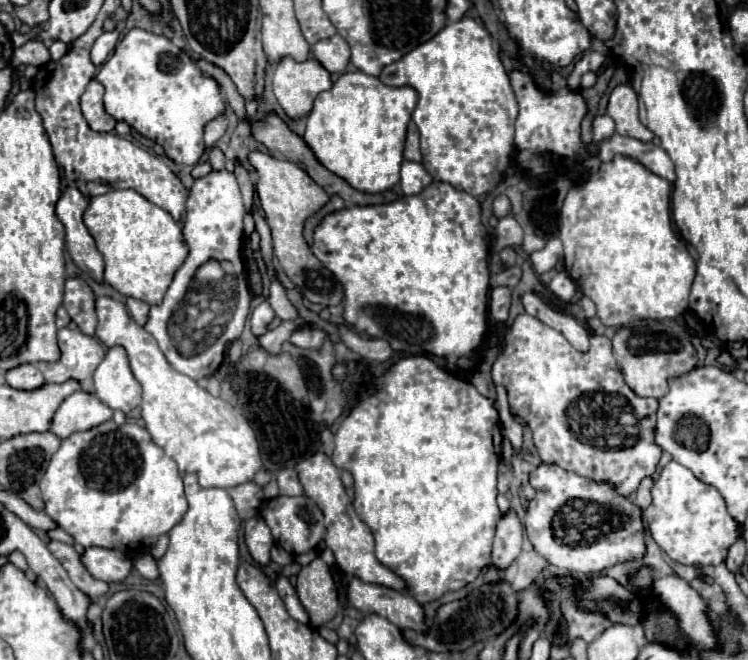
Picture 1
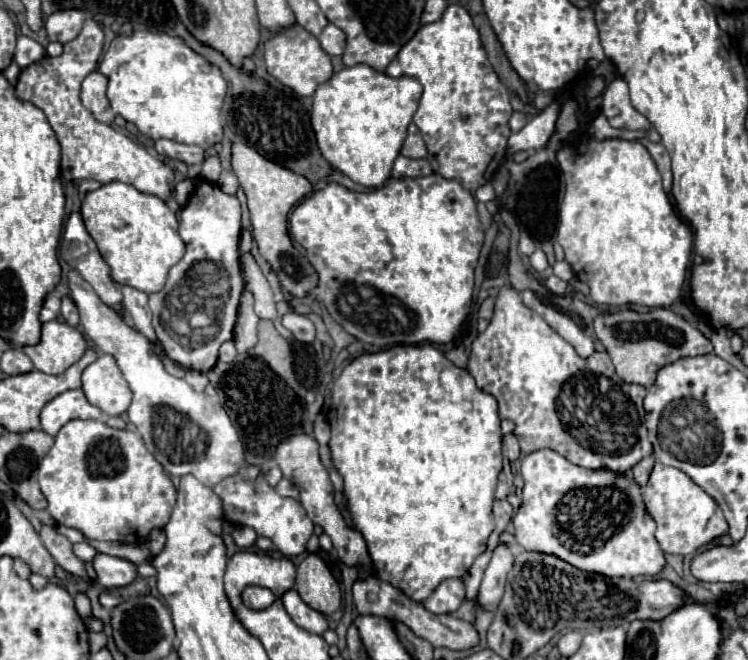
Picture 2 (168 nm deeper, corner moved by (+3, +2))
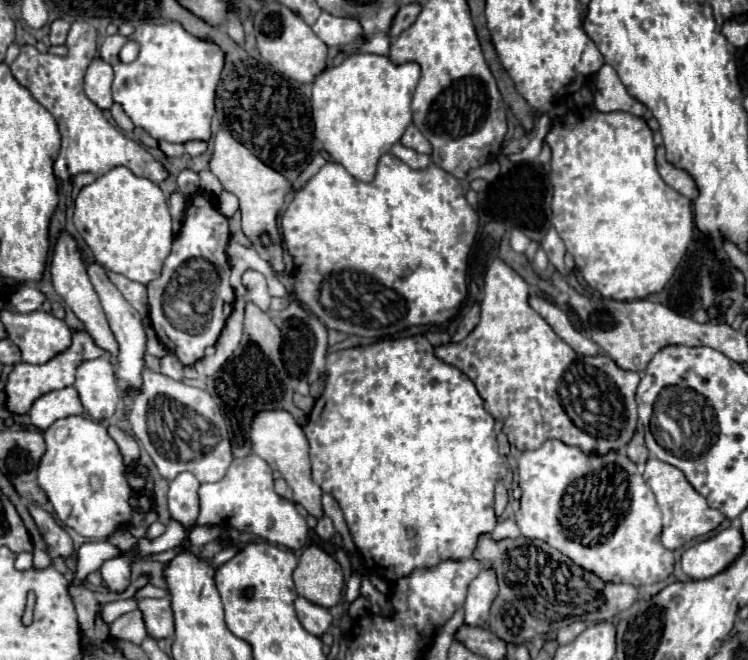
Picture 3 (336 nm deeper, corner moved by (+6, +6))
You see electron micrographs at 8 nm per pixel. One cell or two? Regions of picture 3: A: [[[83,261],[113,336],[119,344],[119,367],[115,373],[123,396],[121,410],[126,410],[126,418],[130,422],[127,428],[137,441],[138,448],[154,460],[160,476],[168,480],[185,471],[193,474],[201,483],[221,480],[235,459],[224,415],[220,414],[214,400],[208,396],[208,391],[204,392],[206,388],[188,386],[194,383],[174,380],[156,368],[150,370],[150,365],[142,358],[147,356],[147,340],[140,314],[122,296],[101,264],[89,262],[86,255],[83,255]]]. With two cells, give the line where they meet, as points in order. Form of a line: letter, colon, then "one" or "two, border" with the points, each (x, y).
A: two, border (146, 364), (140, 372), (141, 383), (137, 387), (128, 387), (122, 392)

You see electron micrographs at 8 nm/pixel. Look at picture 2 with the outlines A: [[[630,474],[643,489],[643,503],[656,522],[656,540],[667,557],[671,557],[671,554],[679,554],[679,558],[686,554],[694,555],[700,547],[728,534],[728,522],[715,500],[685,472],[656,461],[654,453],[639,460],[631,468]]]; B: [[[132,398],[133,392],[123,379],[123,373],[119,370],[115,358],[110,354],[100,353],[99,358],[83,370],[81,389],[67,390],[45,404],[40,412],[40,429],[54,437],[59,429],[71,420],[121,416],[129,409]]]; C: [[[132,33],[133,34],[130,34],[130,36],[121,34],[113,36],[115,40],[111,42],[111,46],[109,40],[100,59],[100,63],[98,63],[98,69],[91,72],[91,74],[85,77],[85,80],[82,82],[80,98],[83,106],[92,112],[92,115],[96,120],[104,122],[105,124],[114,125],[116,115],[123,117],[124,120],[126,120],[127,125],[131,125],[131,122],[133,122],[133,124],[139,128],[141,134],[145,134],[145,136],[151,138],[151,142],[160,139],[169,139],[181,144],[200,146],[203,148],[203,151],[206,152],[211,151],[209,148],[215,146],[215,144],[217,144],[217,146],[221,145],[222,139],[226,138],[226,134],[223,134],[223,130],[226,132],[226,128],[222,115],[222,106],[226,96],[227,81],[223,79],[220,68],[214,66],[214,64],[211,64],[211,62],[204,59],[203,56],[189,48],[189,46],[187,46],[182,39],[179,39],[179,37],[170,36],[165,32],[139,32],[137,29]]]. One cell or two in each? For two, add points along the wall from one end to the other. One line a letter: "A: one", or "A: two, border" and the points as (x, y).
A: two, border (656, 461), (652, 466), (643, 489)
B: two, border (81, 388), (86, 398), (98, 407), (105, 417)
C: two, border (97, 70), (107, 78), (105, 93), (110, 108), (116, 114)

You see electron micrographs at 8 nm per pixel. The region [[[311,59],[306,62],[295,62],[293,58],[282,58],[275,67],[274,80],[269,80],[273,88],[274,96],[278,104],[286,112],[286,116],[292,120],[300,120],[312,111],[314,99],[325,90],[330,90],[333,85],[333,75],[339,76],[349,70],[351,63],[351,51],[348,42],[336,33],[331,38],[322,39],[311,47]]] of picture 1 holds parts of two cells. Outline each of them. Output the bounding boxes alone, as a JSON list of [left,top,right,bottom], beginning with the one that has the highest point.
[[311,33,351,76],[269,57,334,120]]

